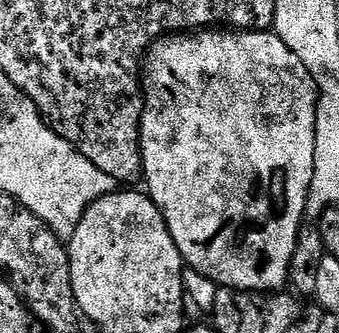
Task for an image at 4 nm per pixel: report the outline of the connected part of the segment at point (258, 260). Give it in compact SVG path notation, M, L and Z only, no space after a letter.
M177 31L158 38L148 46L142 65L142 112L140 114L140 159L146 192L162 211L166 227L178 247L185 266L197 269L218 287L250 293L271 294L289 284L288 272L294 255L295 241L305 224L304 209L309 208L308 191L314 179L316 146L317 90L308 76L308 68L290 47L273 31Z

